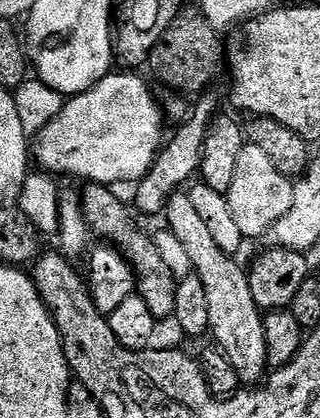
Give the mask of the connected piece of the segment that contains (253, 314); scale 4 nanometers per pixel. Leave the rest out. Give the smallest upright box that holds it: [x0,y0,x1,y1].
[168,194,269,385]

